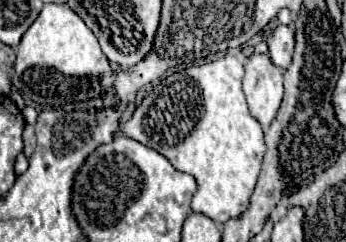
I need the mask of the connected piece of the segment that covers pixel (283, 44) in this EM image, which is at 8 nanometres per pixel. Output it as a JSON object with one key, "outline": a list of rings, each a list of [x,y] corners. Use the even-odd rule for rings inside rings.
{"outline":[[[279,24],[275,28],[275,32],[271,34],[271,38],[267,40],[269,44],[269,58],[275,66],[279,68],[287,68],[291,64],[291,54],[293,54],[293,44],[295,44],[295,38],[293,38],[293,28],[291,26],[283,26]]]}

